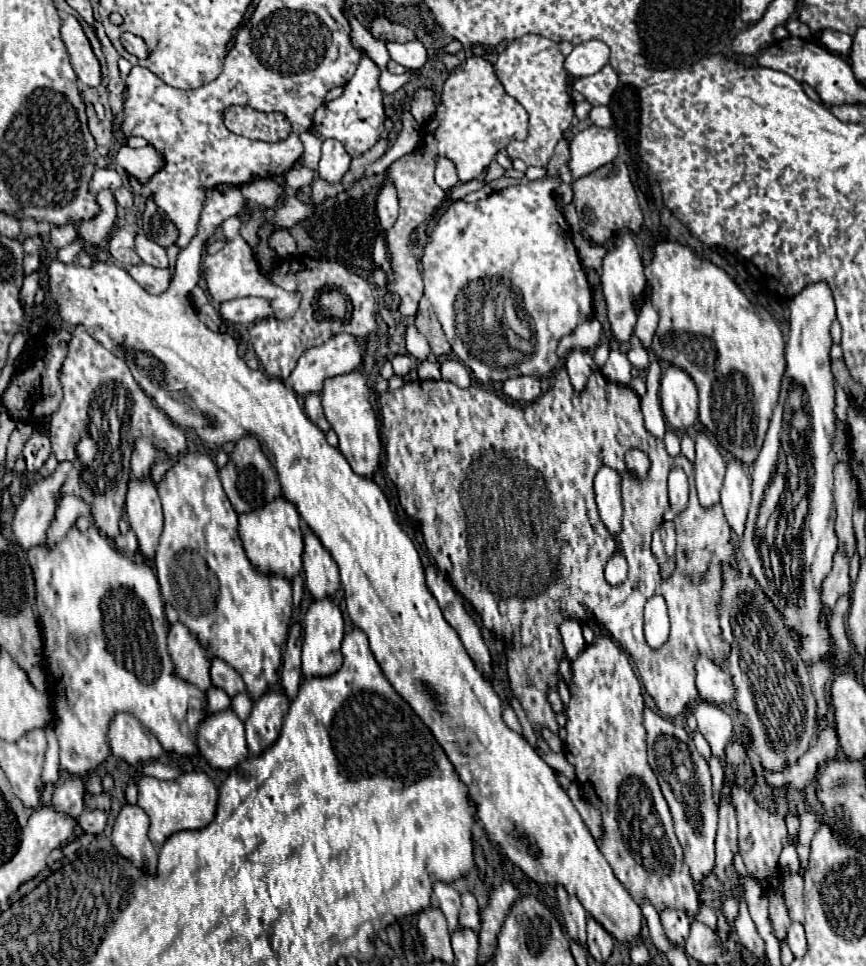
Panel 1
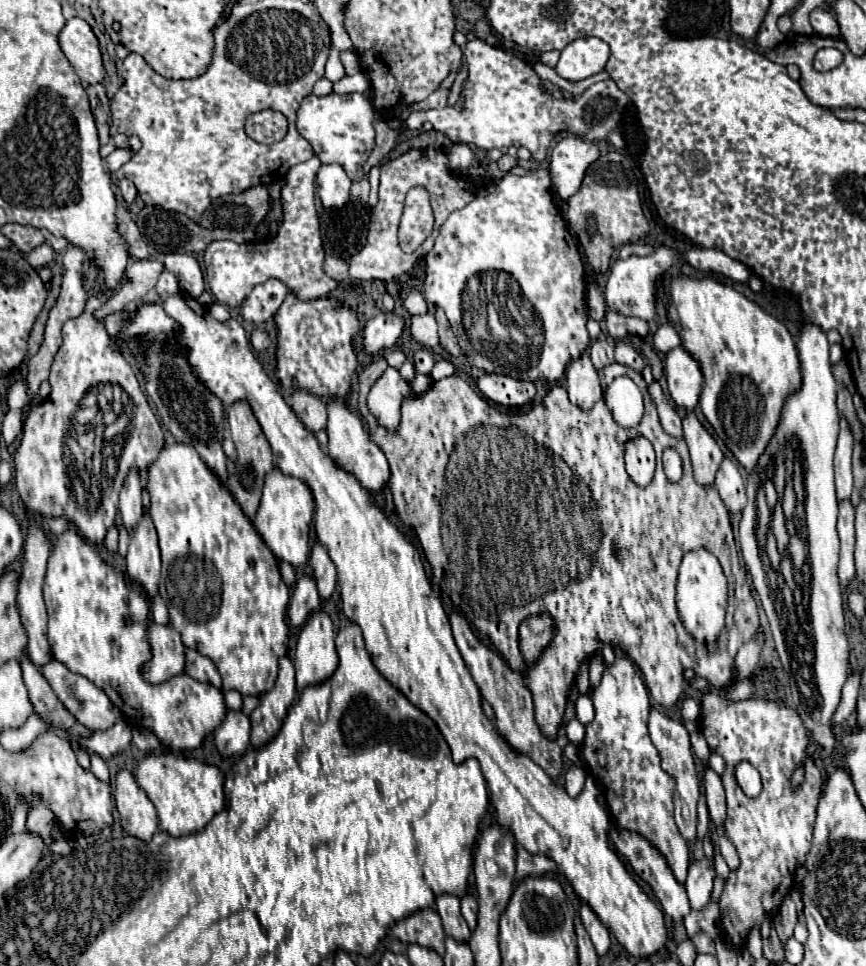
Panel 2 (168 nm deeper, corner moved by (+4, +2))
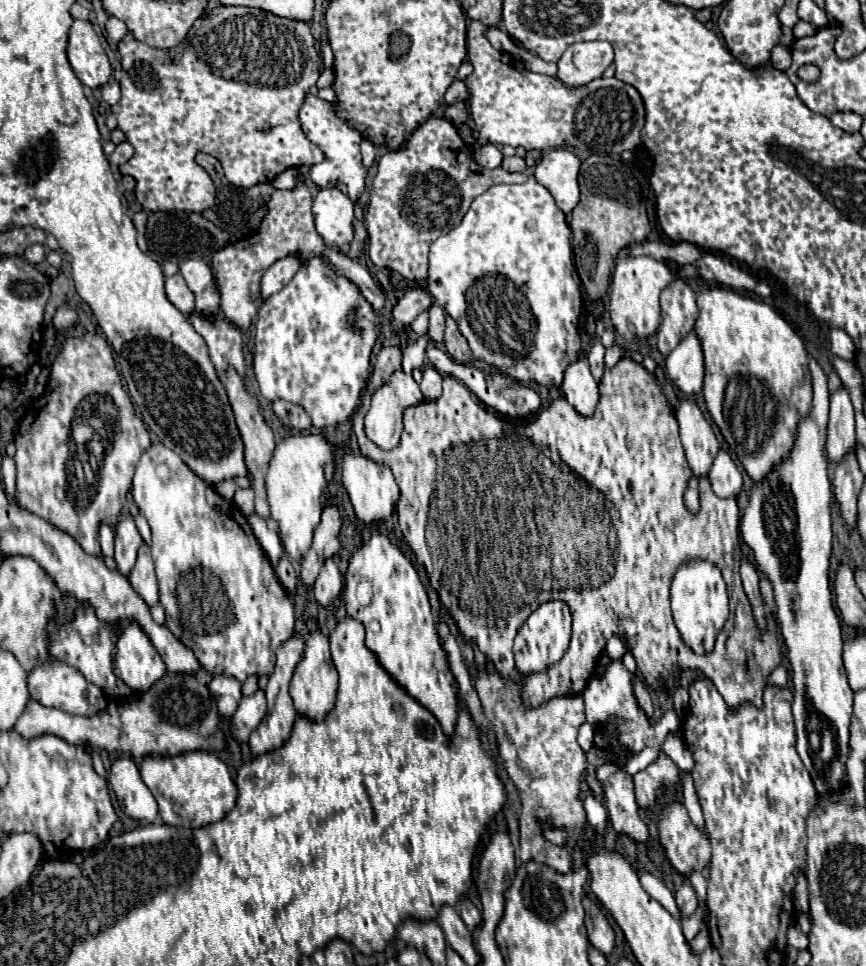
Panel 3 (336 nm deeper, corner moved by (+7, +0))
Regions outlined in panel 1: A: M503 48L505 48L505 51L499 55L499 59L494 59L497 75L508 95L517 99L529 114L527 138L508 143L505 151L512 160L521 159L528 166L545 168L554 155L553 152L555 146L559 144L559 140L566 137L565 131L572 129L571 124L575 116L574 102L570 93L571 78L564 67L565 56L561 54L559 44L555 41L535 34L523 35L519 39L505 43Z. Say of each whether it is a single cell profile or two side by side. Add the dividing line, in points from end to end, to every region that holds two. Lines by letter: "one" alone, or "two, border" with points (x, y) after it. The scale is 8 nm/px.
A: one

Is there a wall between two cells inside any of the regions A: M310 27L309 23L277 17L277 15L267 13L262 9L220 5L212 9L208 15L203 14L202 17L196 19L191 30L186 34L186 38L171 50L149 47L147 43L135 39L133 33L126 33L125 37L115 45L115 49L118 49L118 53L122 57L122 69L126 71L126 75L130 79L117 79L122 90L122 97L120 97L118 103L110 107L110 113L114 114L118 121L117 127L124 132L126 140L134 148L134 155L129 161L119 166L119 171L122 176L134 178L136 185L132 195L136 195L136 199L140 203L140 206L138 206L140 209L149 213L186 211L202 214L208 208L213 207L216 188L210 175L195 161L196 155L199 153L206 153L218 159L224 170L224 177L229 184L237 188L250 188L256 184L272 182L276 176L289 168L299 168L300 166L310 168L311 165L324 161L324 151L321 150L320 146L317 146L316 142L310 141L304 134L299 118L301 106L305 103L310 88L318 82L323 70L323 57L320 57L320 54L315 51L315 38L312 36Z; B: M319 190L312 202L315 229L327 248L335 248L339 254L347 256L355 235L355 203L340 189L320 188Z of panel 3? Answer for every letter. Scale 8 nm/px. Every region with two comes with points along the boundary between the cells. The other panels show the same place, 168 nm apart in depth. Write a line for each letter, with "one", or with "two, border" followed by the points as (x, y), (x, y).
A: one
B: one

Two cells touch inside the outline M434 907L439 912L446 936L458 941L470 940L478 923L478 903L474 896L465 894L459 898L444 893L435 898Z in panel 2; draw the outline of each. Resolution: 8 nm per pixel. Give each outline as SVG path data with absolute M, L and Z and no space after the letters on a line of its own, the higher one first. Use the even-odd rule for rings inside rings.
M448 893L438 895L435 898L434 907L439 912L446 936L453 937L458 941L470 940L472 932L461 913L459 897Z
M465 894L460 898L460 910L464 921L467 922L469 929L473 932L478 923L478 903L474 896Z

